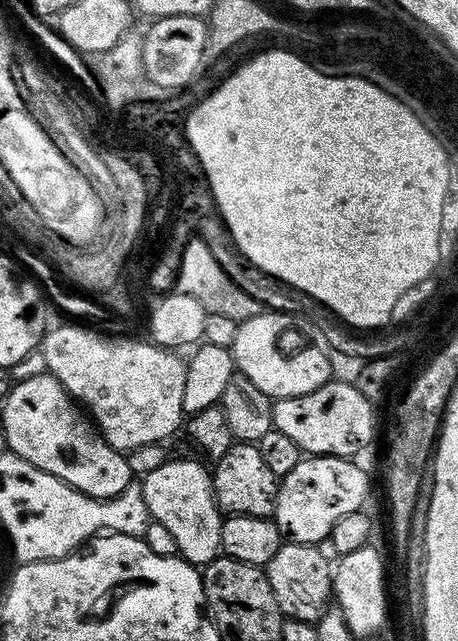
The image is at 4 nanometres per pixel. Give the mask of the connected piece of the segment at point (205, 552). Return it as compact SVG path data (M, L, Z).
M168 460L165 464L156 464L144 480L139 481L140 499L142 508L152 515L155 523L166 526L170 530L170 538L174 538L176 550L189 564L203 566L212 561L215 556L221 555L220 543L222 542L222 513L216 506L216 495L212 493L212 473L203 468L196 460Z

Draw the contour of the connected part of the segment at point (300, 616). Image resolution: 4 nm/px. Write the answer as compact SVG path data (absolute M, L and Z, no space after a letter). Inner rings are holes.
M281 543L278 554L270 558L266 571L270 578L270 590L278 598L278 606L289 620L301 620L315 624L324 617L333 603L333 565L320 553L315 544Z

